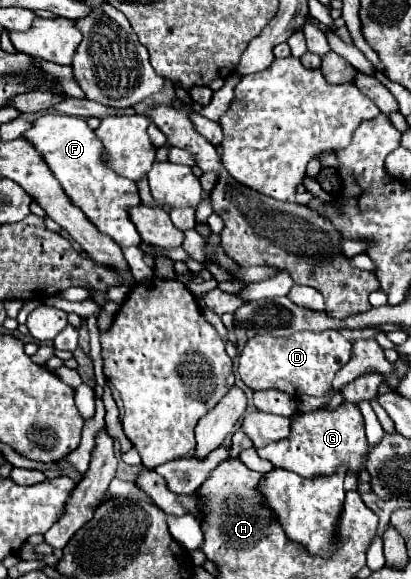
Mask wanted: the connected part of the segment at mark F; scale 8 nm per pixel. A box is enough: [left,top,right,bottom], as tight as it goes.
[21,113,141,247]

